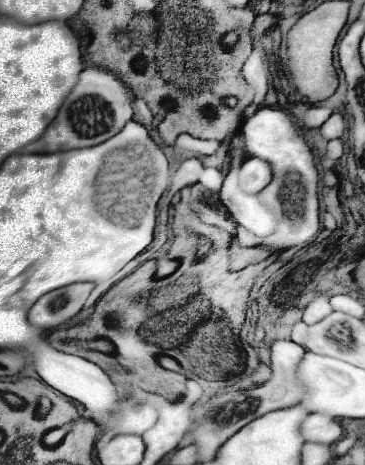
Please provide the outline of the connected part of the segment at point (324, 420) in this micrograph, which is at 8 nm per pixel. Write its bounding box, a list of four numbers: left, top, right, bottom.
[300,415,342,445]

